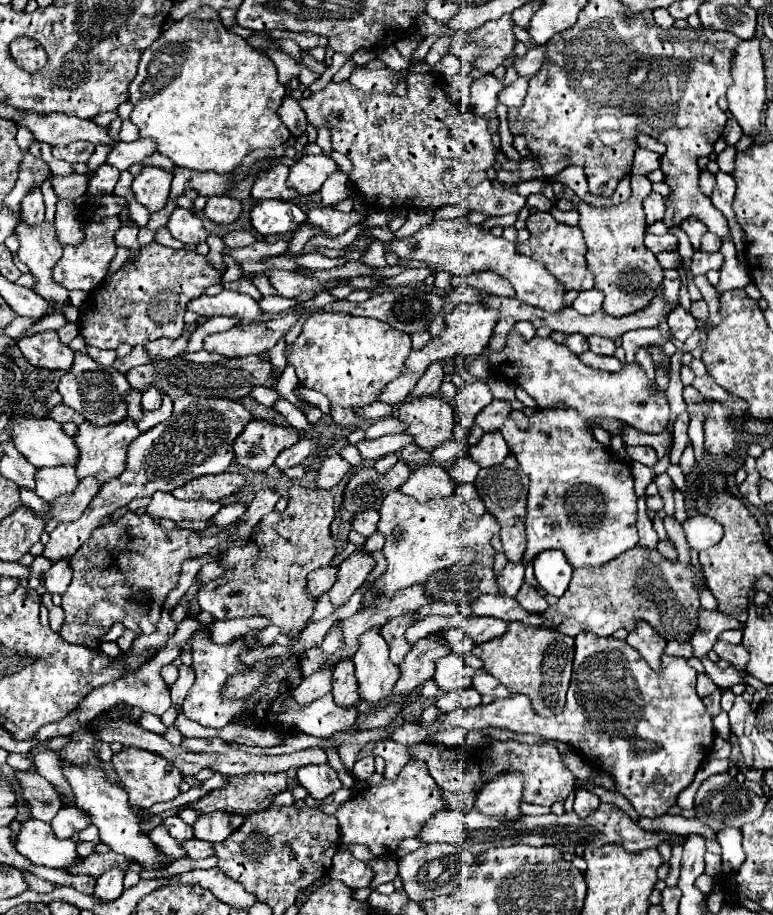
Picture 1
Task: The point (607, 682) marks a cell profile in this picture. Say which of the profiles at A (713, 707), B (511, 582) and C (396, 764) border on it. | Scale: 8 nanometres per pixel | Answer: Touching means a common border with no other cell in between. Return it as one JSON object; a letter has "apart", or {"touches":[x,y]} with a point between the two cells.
{"A":{"touches":[706,708]},"B":"apart","C":{"touches":[400,742]}}

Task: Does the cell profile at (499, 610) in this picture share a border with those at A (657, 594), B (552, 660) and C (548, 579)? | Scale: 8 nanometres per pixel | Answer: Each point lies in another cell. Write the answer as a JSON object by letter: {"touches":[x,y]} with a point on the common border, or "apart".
{"A":{"touches":[544,620]},"B":{"touches":[527,623]},"C":"apart"}

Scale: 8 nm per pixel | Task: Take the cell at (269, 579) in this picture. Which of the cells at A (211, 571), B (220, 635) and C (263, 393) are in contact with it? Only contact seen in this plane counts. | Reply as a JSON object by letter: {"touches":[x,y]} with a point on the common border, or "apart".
{"A":{"touches":[219,575]},"B":{"touches":[246,617]},"C":"apart"}

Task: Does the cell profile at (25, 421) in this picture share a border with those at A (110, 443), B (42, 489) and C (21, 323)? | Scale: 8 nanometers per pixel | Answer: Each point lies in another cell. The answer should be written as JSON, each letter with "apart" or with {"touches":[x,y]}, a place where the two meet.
{"A":{"touches":[79,452]},"B":{"touches":[57,466]},"C":"apart"}

